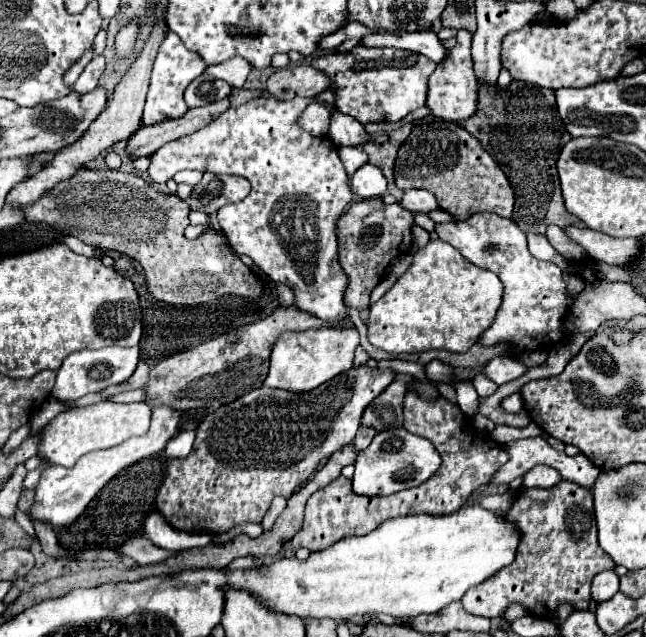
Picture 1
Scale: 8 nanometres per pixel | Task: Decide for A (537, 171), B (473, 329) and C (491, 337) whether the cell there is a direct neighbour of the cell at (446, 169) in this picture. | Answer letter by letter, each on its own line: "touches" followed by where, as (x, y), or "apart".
A: touches (495, 161)
B: apart
C: touches (479, 212)

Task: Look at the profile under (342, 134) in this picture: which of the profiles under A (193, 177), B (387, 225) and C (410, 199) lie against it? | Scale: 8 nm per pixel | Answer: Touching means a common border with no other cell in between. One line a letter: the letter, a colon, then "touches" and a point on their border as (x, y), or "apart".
A: apart
B: apart
C: apart

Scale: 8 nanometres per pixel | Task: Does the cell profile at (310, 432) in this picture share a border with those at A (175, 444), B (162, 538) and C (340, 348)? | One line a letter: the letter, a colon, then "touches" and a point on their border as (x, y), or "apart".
A: touches (190, 449)
B: touches (181, 530)
C: touches (311, 388)

